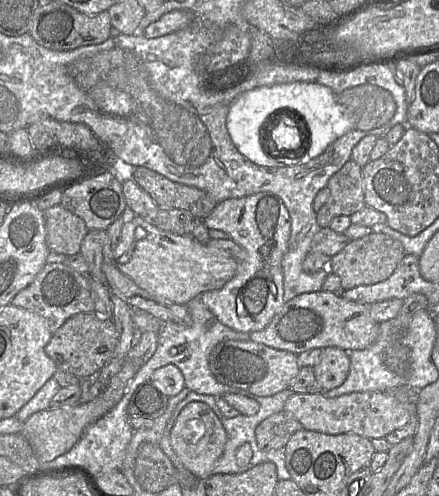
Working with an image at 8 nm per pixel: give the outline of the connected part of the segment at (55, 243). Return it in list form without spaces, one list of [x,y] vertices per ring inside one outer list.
[[[62,205],[44,211],[46,244],[50,252],[73,256],[80,253],[89,230],[85,222]]]

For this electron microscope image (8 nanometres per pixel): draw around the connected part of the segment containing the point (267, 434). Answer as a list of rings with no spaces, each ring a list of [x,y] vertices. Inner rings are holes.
[[[282,410],[269,416],[256,427],[258,447],[262,451],[285,448],[293,434],[301,429],[302,424],[292,414]]]

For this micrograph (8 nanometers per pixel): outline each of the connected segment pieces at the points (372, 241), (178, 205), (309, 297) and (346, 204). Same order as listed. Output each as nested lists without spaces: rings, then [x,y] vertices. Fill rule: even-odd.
[[[374,229],[369,235],[350,241],[343,250],[331,257],[328,269],[330,273],[339,276],[341,291],[346,291],[388,279],[405,255],[405,249],[400,241]]]
[[[136,167],[133,180],[146,191],[160,209],[182,209],[203,220],[218,202],[207,192],[173,182],[145,167]]]
[[[324,290],[300,294],[288,302],[262,330],[250,333],[253,342],[292,352],[302,352],[327,347],[338,347],[347,352],[366,349],[379,336],[379,326],[370,315],[370,305],[356,303],[342,297],[341,293]]]
[[[350,159],[328,181],[330,195],[317,212],[321,228],[330,227],[337,216],[351,216],[366,207],[363,186],[363,169]]]

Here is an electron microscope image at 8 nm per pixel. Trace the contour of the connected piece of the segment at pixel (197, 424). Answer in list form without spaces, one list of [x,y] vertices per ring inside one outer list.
[[[193,401],[179,413],[170,432],[171,446],[187,470],[206,480],[221,458],[227,442],[227,432],[213,409],[204,402]]]

